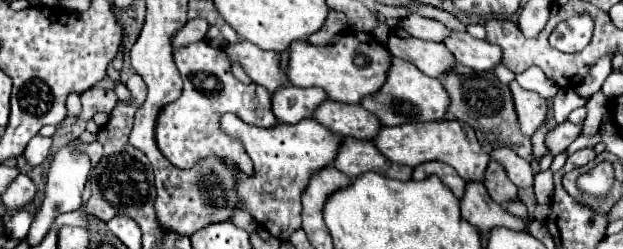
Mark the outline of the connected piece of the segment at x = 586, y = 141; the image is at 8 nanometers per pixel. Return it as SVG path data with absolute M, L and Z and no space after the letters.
M598 130L594 136L580 136L574 144L570 144L568 154L572 154L574 150L580 150L580 148L592 148L592 146L596 146L598 142L600 142L600 130Z

